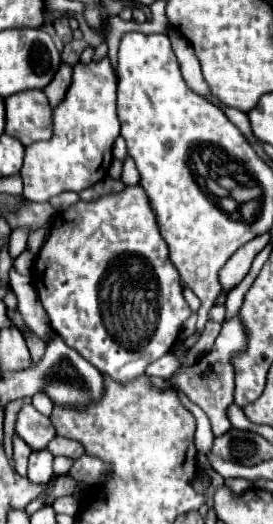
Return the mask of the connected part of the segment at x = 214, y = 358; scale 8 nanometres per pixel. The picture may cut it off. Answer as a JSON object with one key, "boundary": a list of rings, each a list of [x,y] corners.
{"boundary":[[[231,318],[231,320],[223,322],[221,334],[217,336],[213,350],[209,354],[205,354],[195,366],[191,366],[191,368],[181,366],[179,372],[173,378],[173,382],[189,396],[189,400],[195,402],[199,408],[203,408],[203,412],[209,416],[215,436],[221,436],[231,428],[229,418],[227,418],[227,408],[233,402],[233,386],[235,386],[233,384],[231,358],[237,352],[245,350],[245,346],[247,346],[247,336],[245,336],[245,330],[241,326],[241,320],[239,318]]]}

